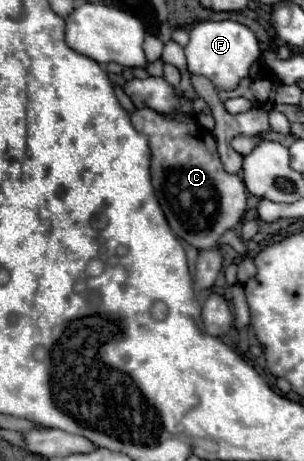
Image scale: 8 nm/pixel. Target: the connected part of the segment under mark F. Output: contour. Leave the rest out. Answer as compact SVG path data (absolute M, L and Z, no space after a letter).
M203 21L189 33L185 47L187 67L191 75L207 77L217 91L233 91L243 79L249 77L251 65L261 57L261 47L255 33L237 21Z

